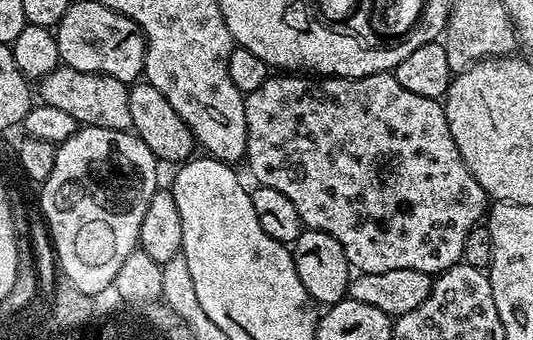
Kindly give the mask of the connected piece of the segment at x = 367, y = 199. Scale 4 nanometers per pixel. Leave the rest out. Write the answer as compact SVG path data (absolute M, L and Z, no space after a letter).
M395 72L375 73L365 77L325 77L317 79L312 75L270 75L258 91L247 94L244 99L248 138L246 139L246 162L257 186L274 187L282 191L294 208L298 210L300 221L310 229L317 229L326 235L334 235L346 251L348 264L356 273L377 273L378 271L422 271L439 275L452 265L461 264L466 247L466 235L475 225L481 224L486 213L486 194L484 189L470 175L454 135L450 135L450 123L446 123L444 106L437 98L426 95L414 95L398 83Z

